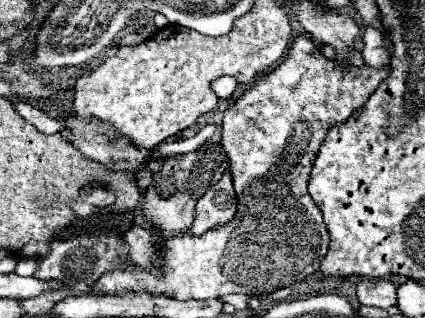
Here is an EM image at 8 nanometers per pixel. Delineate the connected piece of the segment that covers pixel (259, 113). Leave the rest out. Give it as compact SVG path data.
M296 37L294 43L292 43L292 49L286 57L286 61L274 69L272 73L268 73L266 77L258 79L254 83L254 87L246 89L232 107L226 109L224 113L224 125L222 125L222 147L228 155L228 161L230 161L230 173L232 173L232 181L234 181L234 191L236 191L236 197L238 197L238 211L234 215L234 219L230 223L226 223L224 227L220 229L212 229L200 237L192 237L188 233L178 233L178 235L172 235L168 239L164 239L156 251L154 251L154 257L152 257L152 265L154 269L160 269L160 275L154 275L152 271L146 271L142 269L140 265L136 263L130 263L126 265L124 269L112 269L108 273L104 273L100 279L96 279L90 289L94 295L128 295L128 293L150 293L150 295L164 295L164 297L176 297L176 299L212 299L212 297L224 297L224 295L230 295L230 293L244 293L244 295L264 295L264 293L272 293L276 289L282 289L282 287L290 287L302 279L306 279L308 275L312 275L320 261L324 259L326 255L326 249L328 249L328 231L326 231L326 225L322 221L322 213L320 209L316 207L316 203L312 201L310 193L308 193L308 179L310 179L310 171L312 171L312 163L316 159L316 153L320 149L320 145L324 143L324 137L328 133L328 129L336 127L336 125L342 125L344 121L348 121L348 117L358 111L364 101L368 101L368 97L374 93L374 89L378 87L380 81L384 81L384 77L388 77L390 69L388 67L380 67L380 69L370 69L370 67L338 67L334 61L326 59L320 49L308 39L308 37Z

